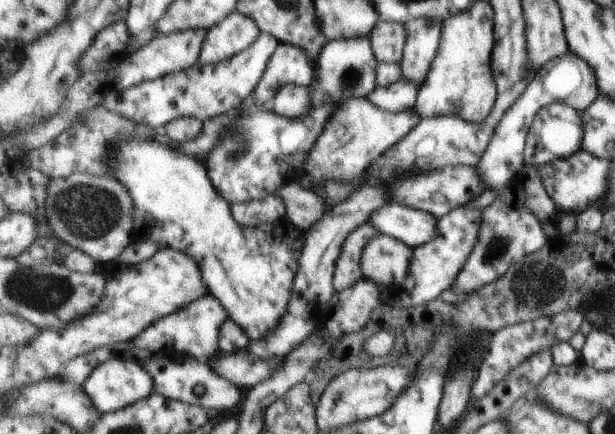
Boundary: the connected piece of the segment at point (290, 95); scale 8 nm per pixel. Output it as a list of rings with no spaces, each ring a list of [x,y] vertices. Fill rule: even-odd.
[[[293,83],[279,85],[270,106],[276,113],[289,119],[303,119],[311,109],[311,90]]]

